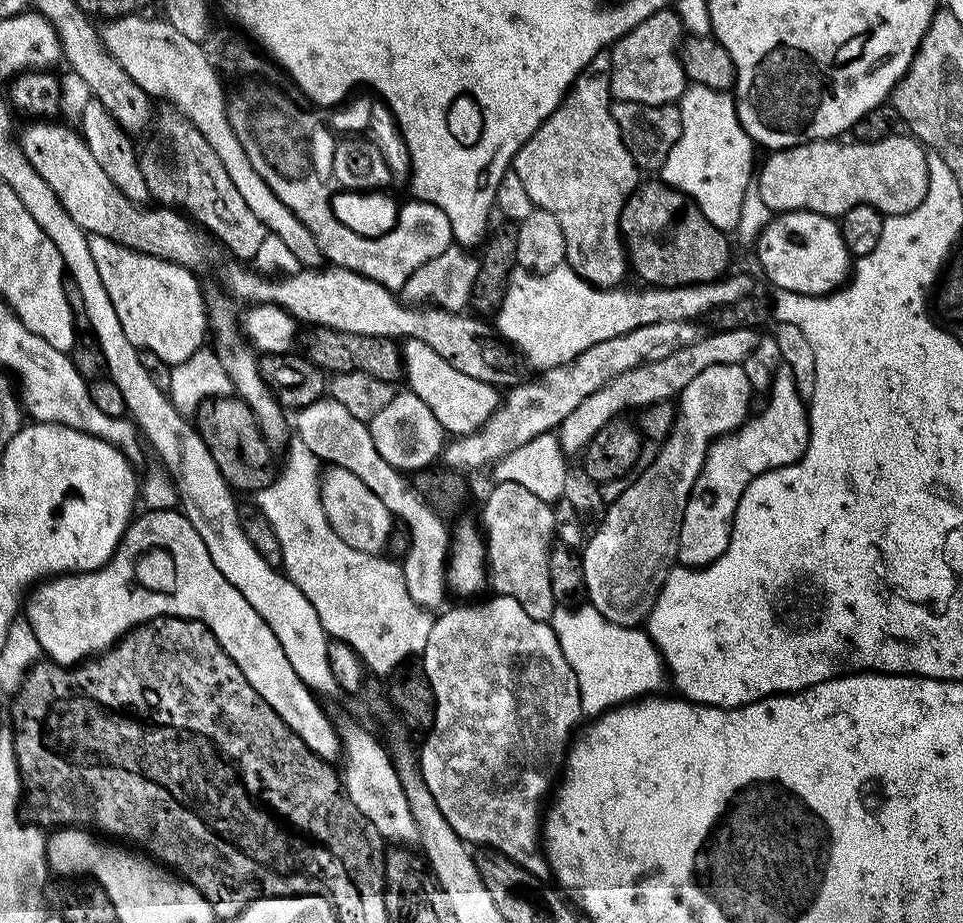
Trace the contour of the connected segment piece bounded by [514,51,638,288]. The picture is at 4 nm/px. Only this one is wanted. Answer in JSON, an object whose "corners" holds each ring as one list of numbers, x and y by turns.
{"corners":[[607,51,599,52,592,59,590,68,577,76,564,101,552,111,546,122,542,122,542,126,538,126,522,150,518,150,514,171,518,178,522,178,522,186,526,186,526,194,530,194,533,205,558,218,558,226,562,226,562,238,566,238,564,258,568,267,573,268,588,284,598,288,615,288,621,283,624,271,627,273,630,268,620,230,620,215,629,196,637,191,638,169,636,160,629,154,620,136,618,122,614,122,612,117,611,55]]}

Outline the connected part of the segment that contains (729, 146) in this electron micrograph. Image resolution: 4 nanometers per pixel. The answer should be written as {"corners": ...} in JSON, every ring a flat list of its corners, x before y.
{"corners":[[689,83,680,95,678,107,682,134,678,134,678,142,659,168,659,179,693,200,721,232,731,233,731,228,733,231,739,225,742,202,754,184,757,149,738,118,735,99,728,92]]}

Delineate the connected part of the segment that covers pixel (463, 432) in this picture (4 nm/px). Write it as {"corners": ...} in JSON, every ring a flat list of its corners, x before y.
{"corners":[[408,338,402,344,402,376,408,384,407,391,418,394,426,406,430,406,430,414,438,418,445,433,453,437,469,436,482,427,501,403,502,396,493,385,478,382,478,378,470,378,459,370,454,370,442,354,434,354,426,342]]}

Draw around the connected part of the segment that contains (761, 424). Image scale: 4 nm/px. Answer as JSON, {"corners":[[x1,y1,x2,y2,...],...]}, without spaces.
{"corners":[[781,367,777,372,772,383,772,391,767,393,766,400,768,400,768,405,757,416,756,413,749,415,736,431,720,437,708,447,704,465,694,482,694,490,686,502,686,514,682,518,678,553,681,565,689,568,703,568,718,559,728,548,732,537,734,514,738,510,738,502,742,498,746,486,750,486,750,482,754,478,758,478,770,470,800,460,802,454,808,449,808,408,806,401,798,394,798,386,788,368]]}

